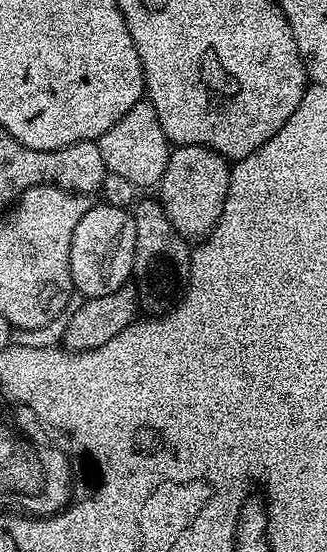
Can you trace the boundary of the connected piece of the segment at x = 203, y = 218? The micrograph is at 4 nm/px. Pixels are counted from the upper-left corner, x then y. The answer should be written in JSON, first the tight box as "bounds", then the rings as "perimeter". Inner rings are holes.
{"bounds":[159,146,230,240],"perimeter":[[[178,146],[169,155],[169,163],[163,172],[159,183],[159,201],[173,227],[187,240],[201,240],[205,235],[211,233],[219,216],[225,207],[225,197],[229,187],[230,163],[222,154],[216,154],[206,146]]]}

